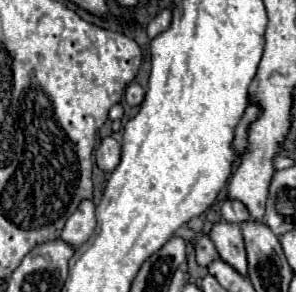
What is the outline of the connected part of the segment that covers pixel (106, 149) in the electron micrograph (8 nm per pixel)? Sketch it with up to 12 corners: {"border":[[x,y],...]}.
{"border":[[103,137],[95,149],[101,171],[113,171],[119,165],[121,143]]}

